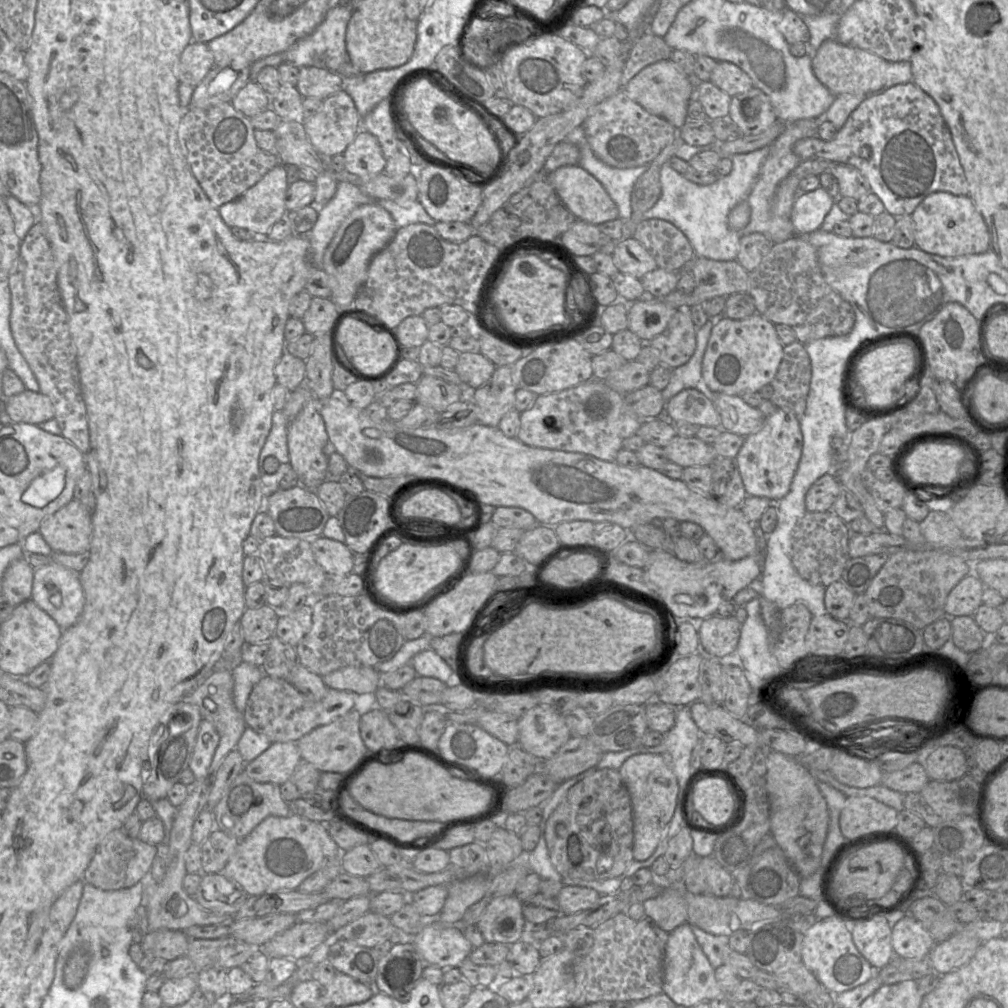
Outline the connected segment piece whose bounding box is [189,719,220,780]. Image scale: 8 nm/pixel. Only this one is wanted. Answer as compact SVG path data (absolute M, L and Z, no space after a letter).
M202 719L189 763L189 769L193 772L195 780L203 780L207 777L219 739L215 727L208 720Z

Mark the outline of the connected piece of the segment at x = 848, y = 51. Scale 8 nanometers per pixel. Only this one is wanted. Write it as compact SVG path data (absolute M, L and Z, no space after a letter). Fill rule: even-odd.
M835 39L821 44L812 59L812 69L818 80L834 95L878 94L884 91L885 72L889 61L866 50L845 46Z

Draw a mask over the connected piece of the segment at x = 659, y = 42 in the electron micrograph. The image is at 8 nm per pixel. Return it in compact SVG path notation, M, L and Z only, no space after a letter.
M651 32L641 34L631 44L631 50L622 71L621 89L646 66L661 60L670 60L672 53L663 37Z

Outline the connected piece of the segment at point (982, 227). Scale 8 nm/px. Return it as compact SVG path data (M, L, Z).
M939 191L929 194L911 215L915 223L915 246L942 257L980 254L991 249L987 224L969 196Z

